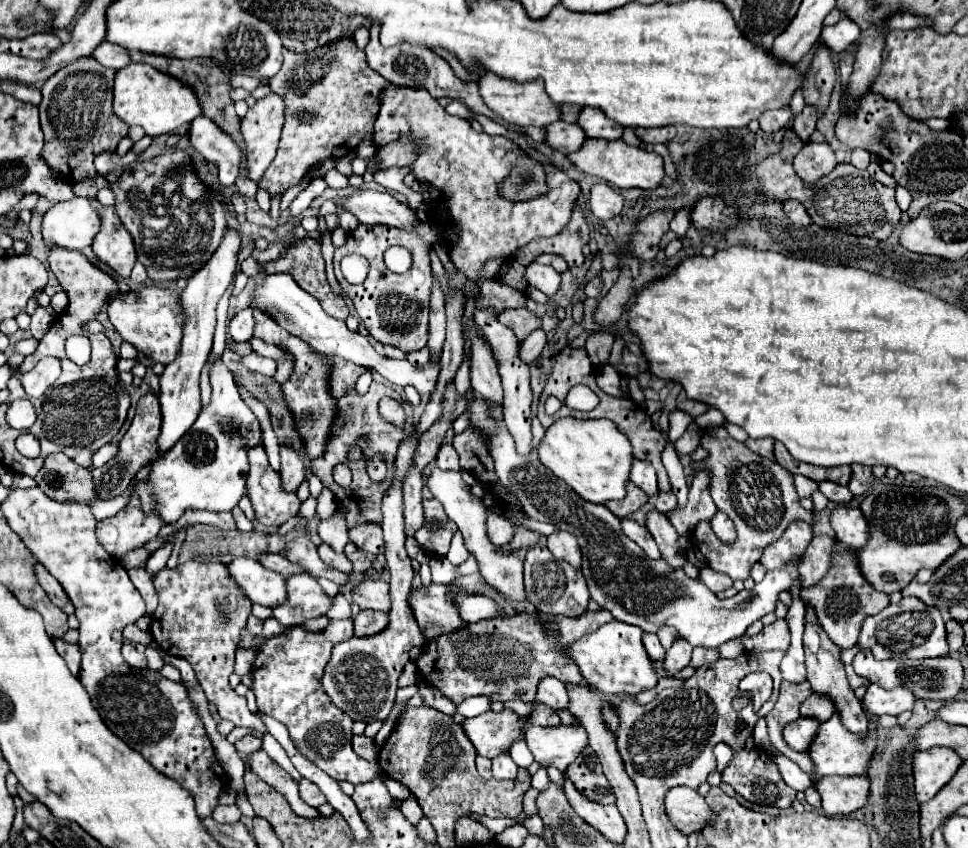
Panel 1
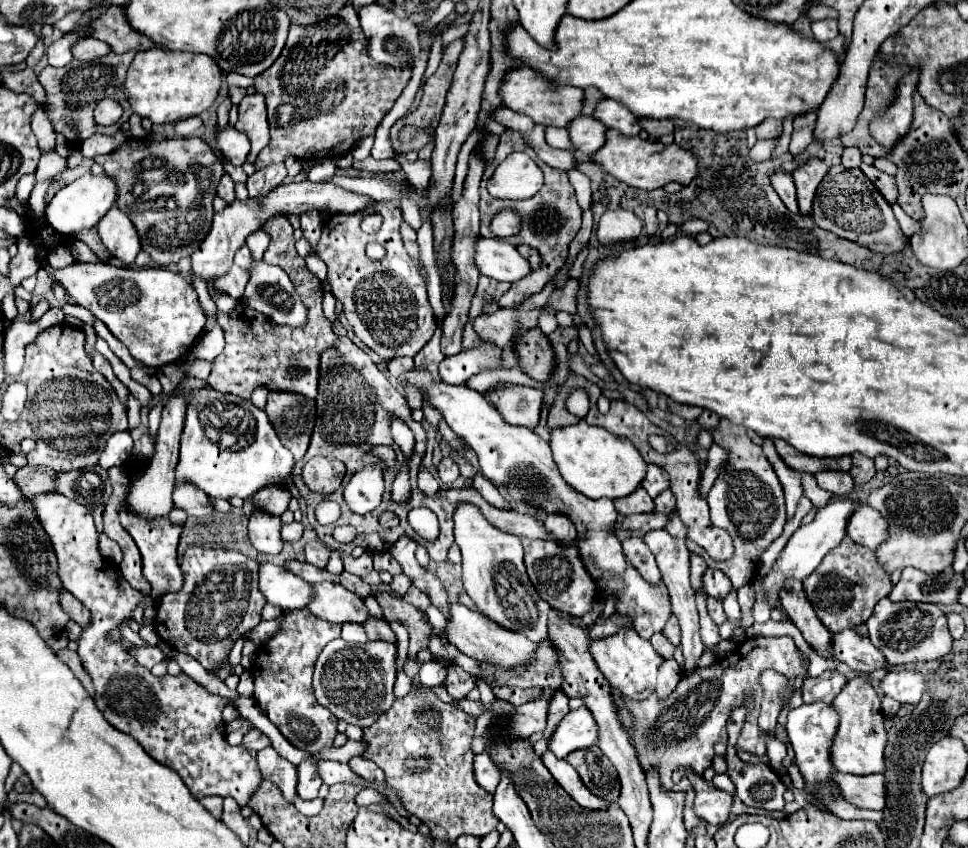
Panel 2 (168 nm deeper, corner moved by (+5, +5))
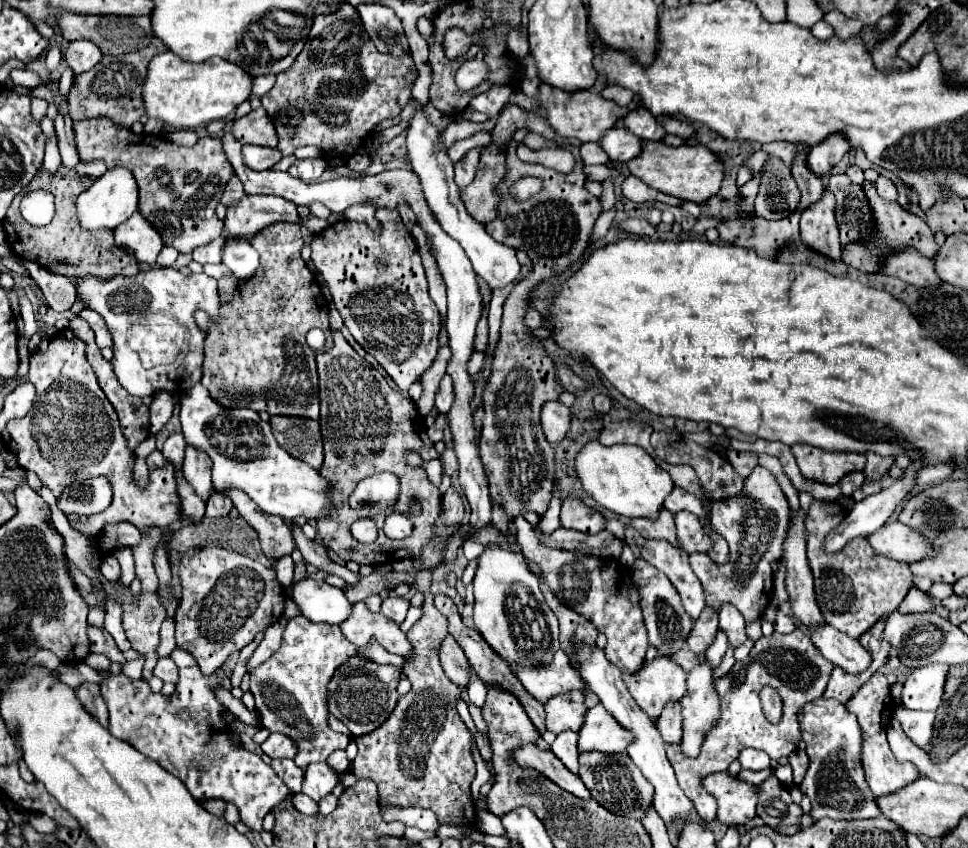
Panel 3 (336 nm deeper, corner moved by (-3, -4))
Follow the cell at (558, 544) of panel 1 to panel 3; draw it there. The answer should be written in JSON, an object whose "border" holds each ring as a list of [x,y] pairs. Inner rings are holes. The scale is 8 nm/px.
{"border":[[[569,497],[561,507],[561,527],[581,533],[597,533],[605,527],[605,519],[601,511],[589,509],[575,497]]]}

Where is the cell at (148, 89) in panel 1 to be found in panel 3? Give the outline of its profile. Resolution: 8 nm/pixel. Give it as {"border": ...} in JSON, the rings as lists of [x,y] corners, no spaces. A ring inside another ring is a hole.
{"border":[[[171,51],[159,53],[147,67],[143,81],[143,99],[147,117],[165,121],[173,129],[195,129],[215,119],[225,119],[239,103],[251,97],[251,77],[241,67],[213,57],[203,63],[189,63]]]}

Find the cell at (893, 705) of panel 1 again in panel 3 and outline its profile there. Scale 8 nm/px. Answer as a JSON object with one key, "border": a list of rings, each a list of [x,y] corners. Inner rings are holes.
{"border":[[[927,665],[921,669],[913,669],[903,683],[901,703],[907,709],[935,711],[941,703],[947,671],[949,665]]]}

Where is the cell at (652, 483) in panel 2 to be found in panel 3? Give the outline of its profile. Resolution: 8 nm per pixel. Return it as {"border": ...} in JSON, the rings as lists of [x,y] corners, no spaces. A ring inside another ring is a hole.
{"border":[[[675,487],[675,489],[669,493],[669,497],[665,499],[663,505],[665,505],[665,509],[671,511],[671,513],[689,511],[689,513],[699,515],[699,517],[705,515],[701,501],[699,501],[695,495],[691,495],[691,493],[687,493],[685,489],[681,489],[681,487]]]}

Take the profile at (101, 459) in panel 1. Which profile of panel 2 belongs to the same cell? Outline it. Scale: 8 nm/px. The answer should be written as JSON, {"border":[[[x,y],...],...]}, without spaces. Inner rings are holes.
{"border":[[[127,430],[111,434],[107,444],[105,444],[105,450],[101,452],[99,466],[101,468],[123,466],[131,458],[131,454],[133,454],[131,450],[133,450],[133,438],[131,438],[131,434]]]}

